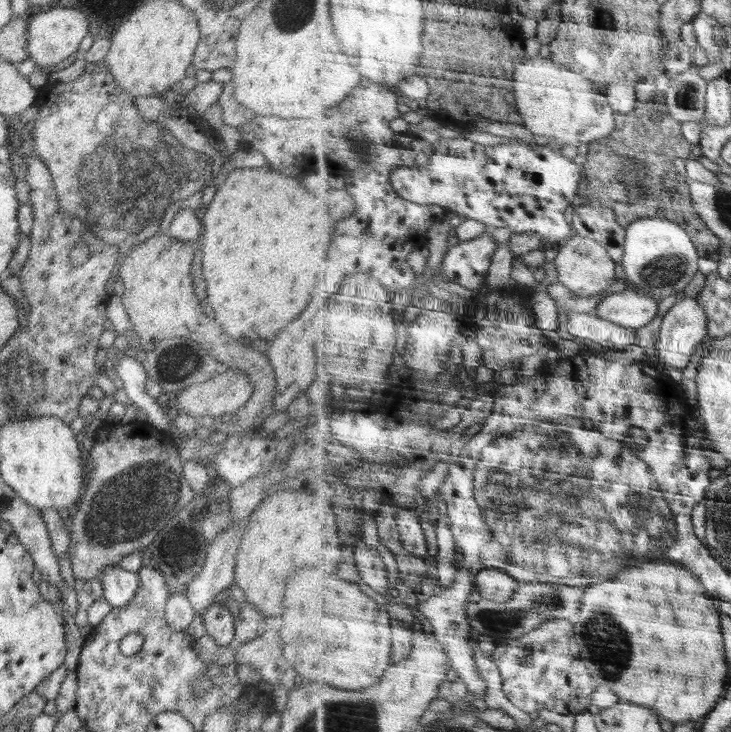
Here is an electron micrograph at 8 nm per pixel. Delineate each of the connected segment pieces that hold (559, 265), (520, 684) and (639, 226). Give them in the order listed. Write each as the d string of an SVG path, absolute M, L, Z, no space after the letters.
M575 234L572 239L560 246L556 264L558 282L564 283L580 296L596 296L608 290L618 280L618 262L597 240Z
M549 620L524 638L498 643L492 657L501 668L504 692L514 704L528 704L528 700L535 700L539 708L565 715L579 715L589 710L601 682L580 654L572 630L574 623L570 620Z
M664 218L637 220L628 227L624 259L621 265L637 290L660 302L666 296L680 294L700 272L700 253L696 242L680 223Z

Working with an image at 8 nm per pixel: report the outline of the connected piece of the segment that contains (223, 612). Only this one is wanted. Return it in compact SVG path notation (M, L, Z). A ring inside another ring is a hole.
M213 603L203 613L206 634L214 639L218 646L233 645L235 620L233 614L222 603Z

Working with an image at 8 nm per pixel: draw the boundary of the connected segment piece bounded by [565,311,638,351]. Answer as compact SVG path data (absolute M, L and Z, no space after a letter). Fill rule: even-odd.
M567 312L568 318L566 328L573 334L578 340L586 338L586 340L591 340L597 342L604 346L606 350L624 350L628 348L630 344L637 344L636 340L636 329L626 328L625 326L620 326L611 320L606 320L600 315L594 313L579 313L579 312Z

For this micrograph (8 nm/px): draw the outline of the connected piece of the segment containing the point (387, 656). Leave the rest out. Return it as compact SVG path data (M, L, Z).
M310 566L294 570L294 576L286 580L284 600L284 626L280 636L284 640L284 656L290 666L294 681L314 681L334 684L338 688L368 688L382 682L382 676L392 666L392 624L390 611L382 608L374 598L364 594L358 584L342 580L336 574L320 574Z

